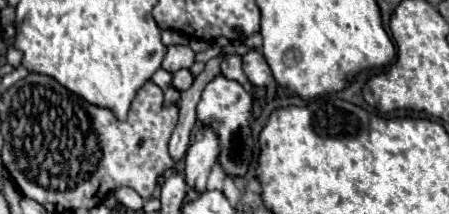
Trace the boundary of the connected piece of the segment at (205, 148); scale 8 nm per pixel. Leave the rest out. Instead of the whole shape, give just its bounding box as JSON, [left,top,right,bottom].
[186,124,218,192]

